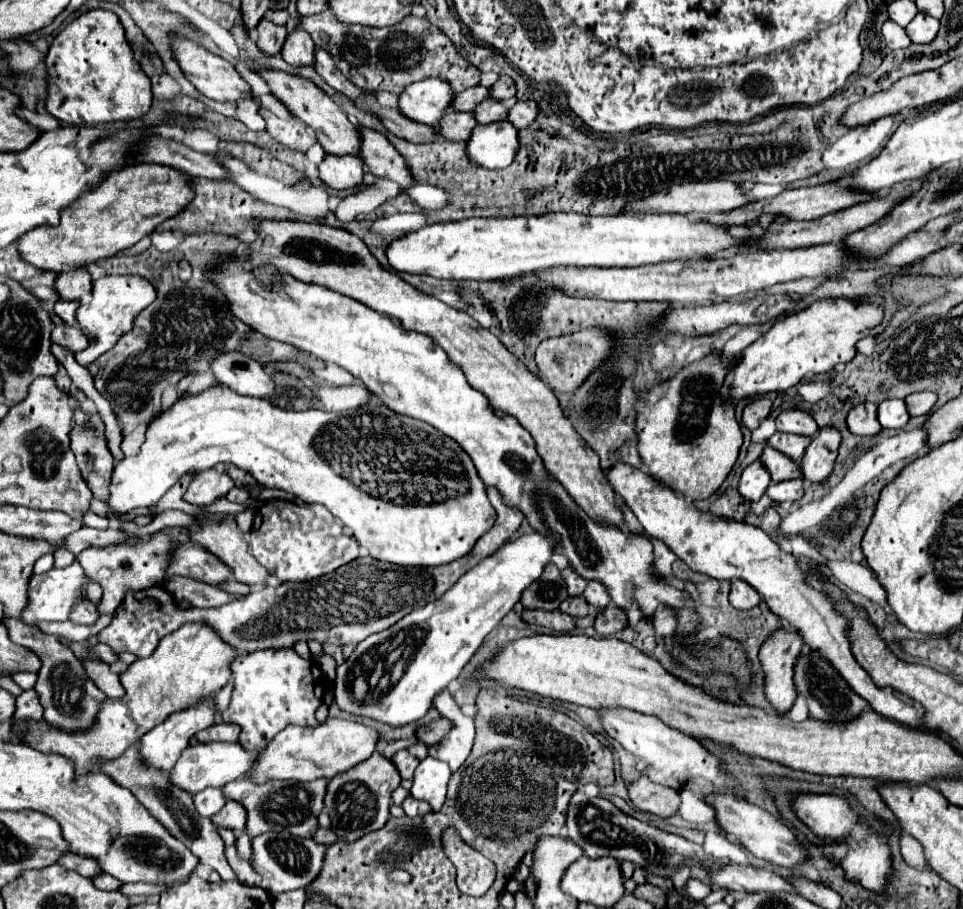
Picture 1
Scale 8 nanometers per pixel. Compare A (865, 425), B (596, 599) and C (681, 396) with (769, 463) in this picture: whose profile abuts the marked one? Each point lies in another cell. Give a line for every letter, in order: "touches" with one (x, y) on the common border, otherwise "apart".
A: apart
B: apart
C: apart

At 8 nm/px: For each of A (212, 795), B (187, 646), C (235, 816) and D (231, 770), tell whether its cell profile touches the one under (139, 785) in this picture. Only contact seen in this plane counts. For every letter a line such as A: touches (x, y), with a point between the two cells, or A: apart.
A: touches (196, 809)
B: touches (113, 758)
C: touches (213, 824)
D: touches (177, 786)

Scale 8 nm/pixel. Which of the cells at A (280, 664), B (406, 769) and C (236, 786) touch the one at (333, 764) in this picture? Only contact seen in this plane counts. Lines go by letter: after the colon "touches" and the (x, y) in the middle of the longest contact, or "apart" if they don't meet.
A: touches (286, 727)
B: apart
C: touches (283, 780)

